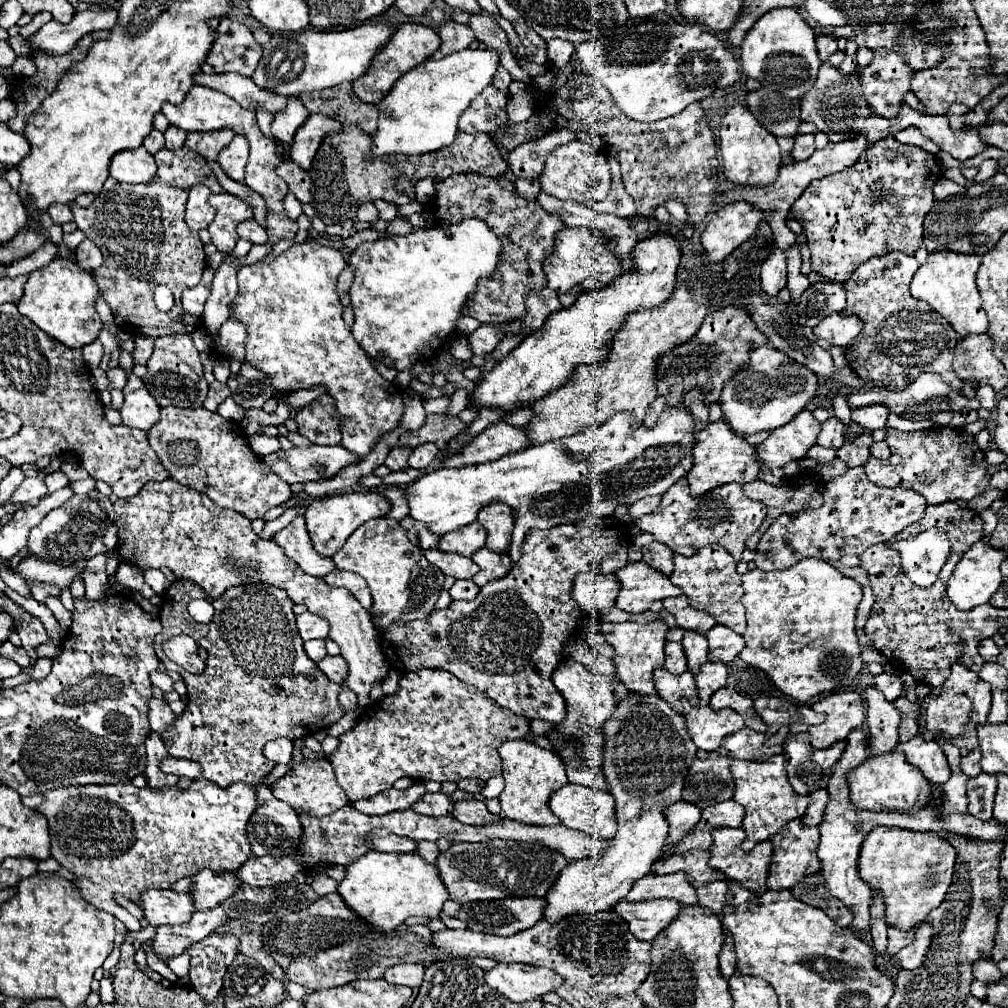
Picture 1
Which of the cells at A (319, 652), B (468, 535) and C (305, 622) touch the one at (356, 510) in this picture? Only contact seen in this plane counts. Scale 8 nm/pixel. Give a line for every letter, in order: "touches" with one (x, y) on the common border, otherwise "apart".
A: apart
B: apart
C: apart

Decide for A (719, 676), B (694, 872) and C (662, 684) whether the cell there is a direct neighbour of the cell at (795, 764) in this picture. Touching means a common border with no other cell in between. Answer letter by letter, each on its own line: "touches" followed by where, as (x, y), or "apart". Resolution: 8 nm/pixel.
A: apart
B: apart
C: apart

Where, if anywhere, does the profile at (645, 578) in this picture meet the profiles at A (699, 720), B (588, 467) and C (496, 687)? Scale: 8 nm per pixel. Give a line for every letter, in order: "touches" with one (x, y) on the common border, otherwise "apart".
A: apart
B: apart
C: touches (620, 568)

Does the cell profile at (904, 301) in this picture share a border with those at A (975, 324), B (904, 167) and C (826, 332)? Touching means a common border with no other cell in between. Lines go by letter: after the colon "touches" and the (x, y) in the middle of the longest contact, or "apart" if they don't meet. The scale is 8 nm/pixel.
A: touches (931, 305)
B: touches (875, 257)
C: touches (861, 327)

